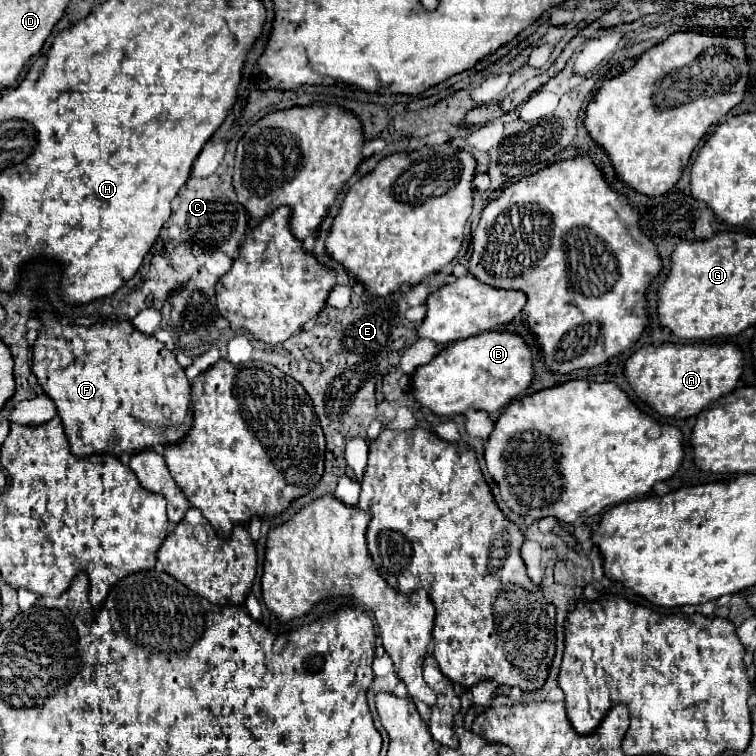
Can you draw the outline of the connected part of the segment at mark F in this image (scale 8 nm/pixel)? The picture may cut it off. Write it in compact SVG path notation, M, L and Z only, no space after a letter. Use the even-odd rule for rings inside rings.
M41 312L39 314L41 322L43 322L43 330L39 332L35 344L33 344L33 374L37 376L41 388L45 390L45 394L55 402L57 406L57 414L63 422L63 428L65 428L65 434L69 438L69 444L71 444L71 452L73 456L77 458L85 458L85 456L93 456L93 454L111 454L115 458L119 458L121 454L137 454L141 452L143 448L157 448L157 446L169 446L169 444L179 444L191 430L191 424L193 424L193 410L191 410L191 384L183 372L183 368L179 366L177 358L173 352L169 352L155 336L147 336L139 330L133 328L131 322L113 322L113 320L105 320L101 324L93 324L89 328L85 326L65 326L61 324L55 314L51 312Z

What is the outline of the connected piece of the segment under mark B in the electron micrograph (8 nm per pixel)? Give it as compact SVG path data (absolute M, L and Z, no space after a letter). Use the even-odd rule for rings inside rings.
M485 332L445 346L429 364L411 376L413 400L437 416L455 416L471 408L497 412L521 396L533 380L531 350L525 340L509 332Z

